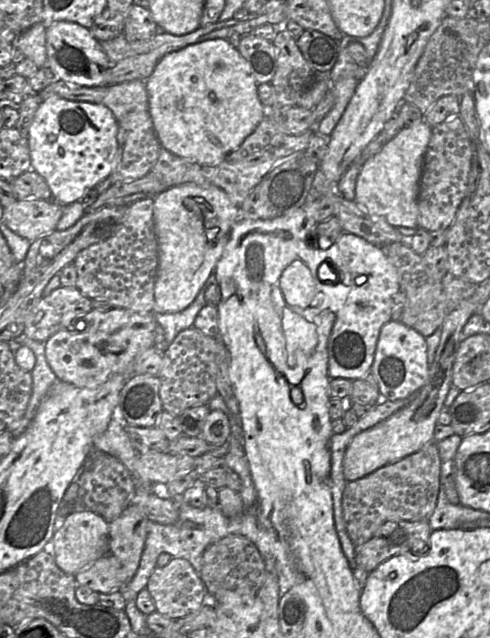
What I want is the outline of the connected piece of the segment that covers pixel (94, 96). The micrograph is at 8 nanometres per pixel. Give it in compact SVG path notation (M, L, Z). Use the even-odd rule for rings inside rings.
M59 80L39 94L42 101L43 97L56 94L67 100L103 104L112 111L118 122L134 109L148 110L148 93L144 80L97 87L84 87Z

